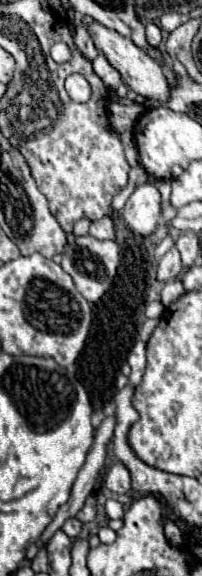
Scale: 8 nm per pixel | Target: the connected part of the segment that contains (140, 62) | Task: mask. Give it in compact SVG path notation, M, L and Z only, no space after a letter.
M90 24L90 32L92 32L92 38L94 38L94 44L100 48L100 52L108 58L108 62L120 72L122 76L122 82L132 88L136 94L144 96L146 100L158 100L158 102L166 102L170 100L170 84L162 72L162 68L146 54L142 52L132 40L120 36L116 30L110 30L102 24Z

